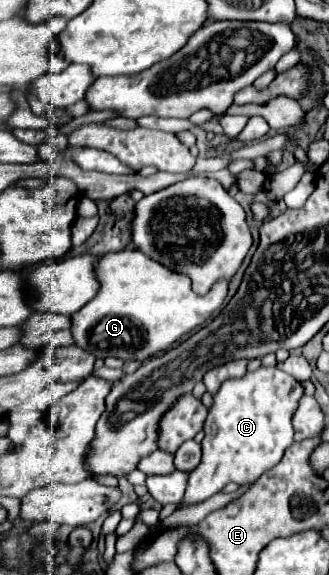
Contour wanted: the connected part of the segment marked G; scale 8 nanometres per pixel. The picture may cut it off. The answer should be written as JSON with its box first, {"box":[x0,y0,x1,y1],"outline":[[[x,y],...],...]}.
{"box":[73,249,229,361],"outline":[[[123,249],[117,253],[105,253],[99,259],[97,275],[101,291],[91,303],[87,303],[79,313],[73,315],[73,335],[77,335],[77,345],[93,353],[95,357],[119,357],[123,361],[145,361],[159,351],[167,351],[183,335],[193,331],[211,319],[211,315],[223,305],[229,289],[227,279],[219,279],[205,295],[197,295],[191,289],[191,279],[183,273],[175,273],[165,265],[143,255],[139,249]]]}

